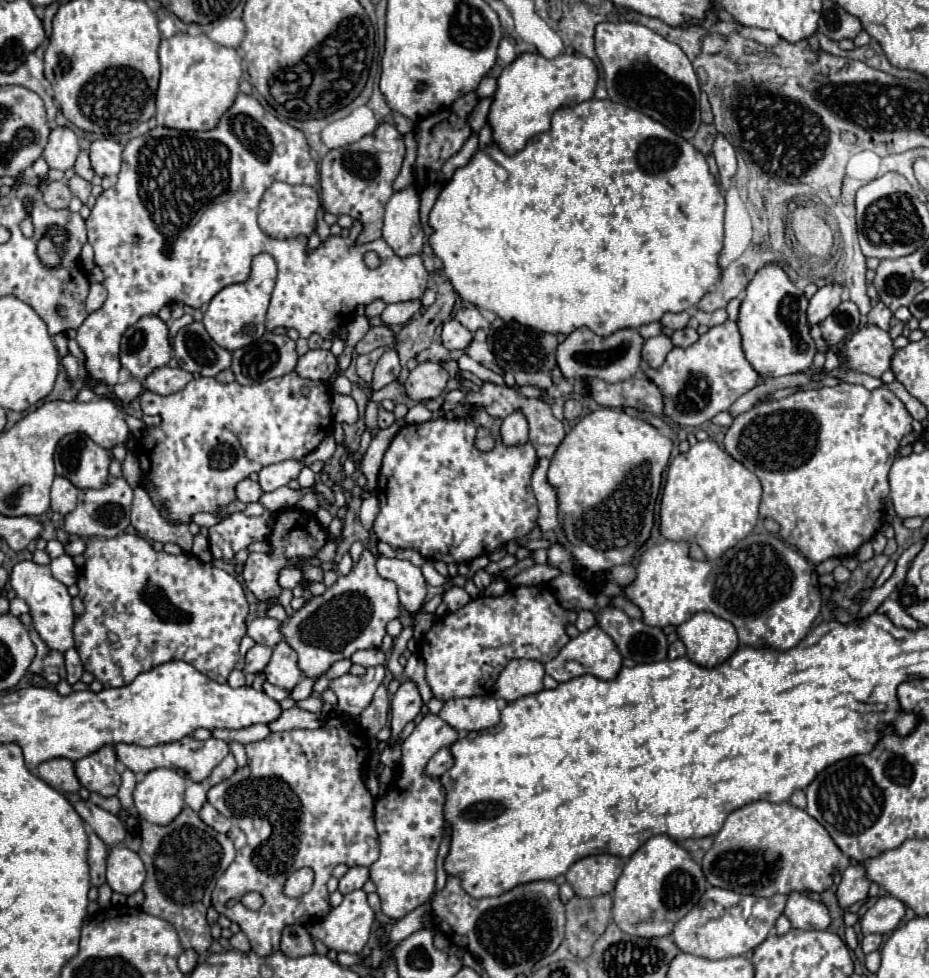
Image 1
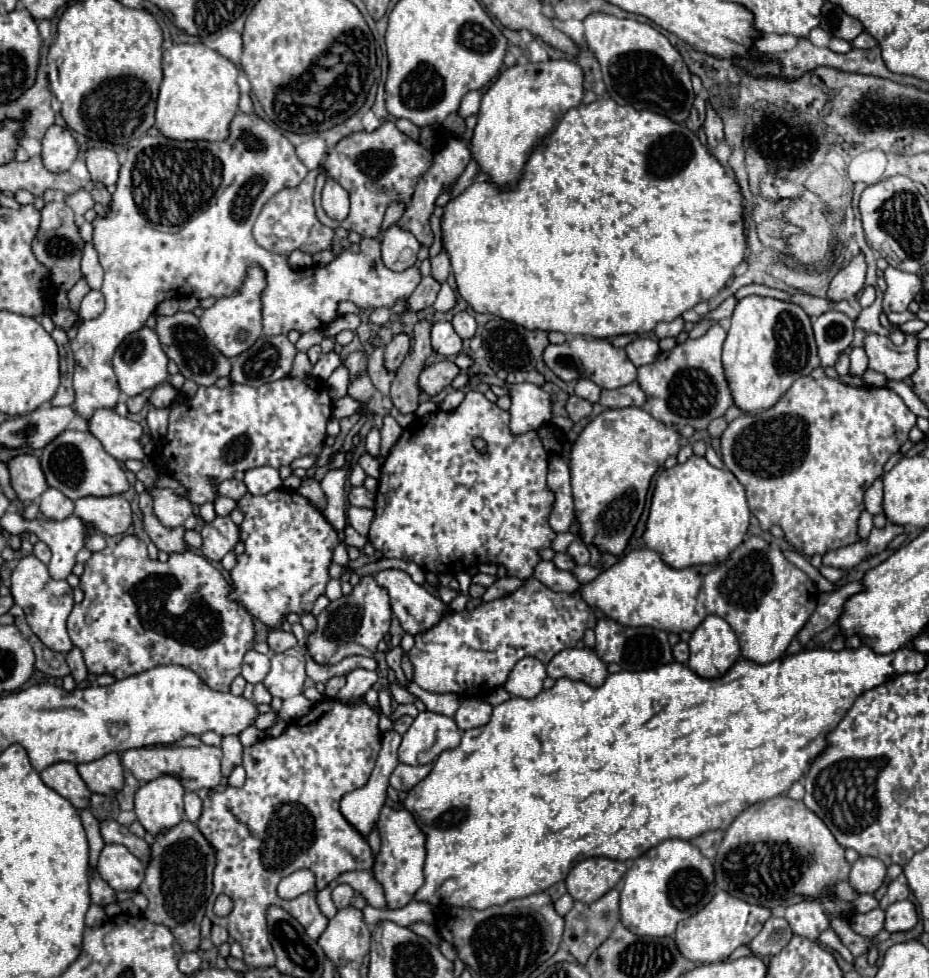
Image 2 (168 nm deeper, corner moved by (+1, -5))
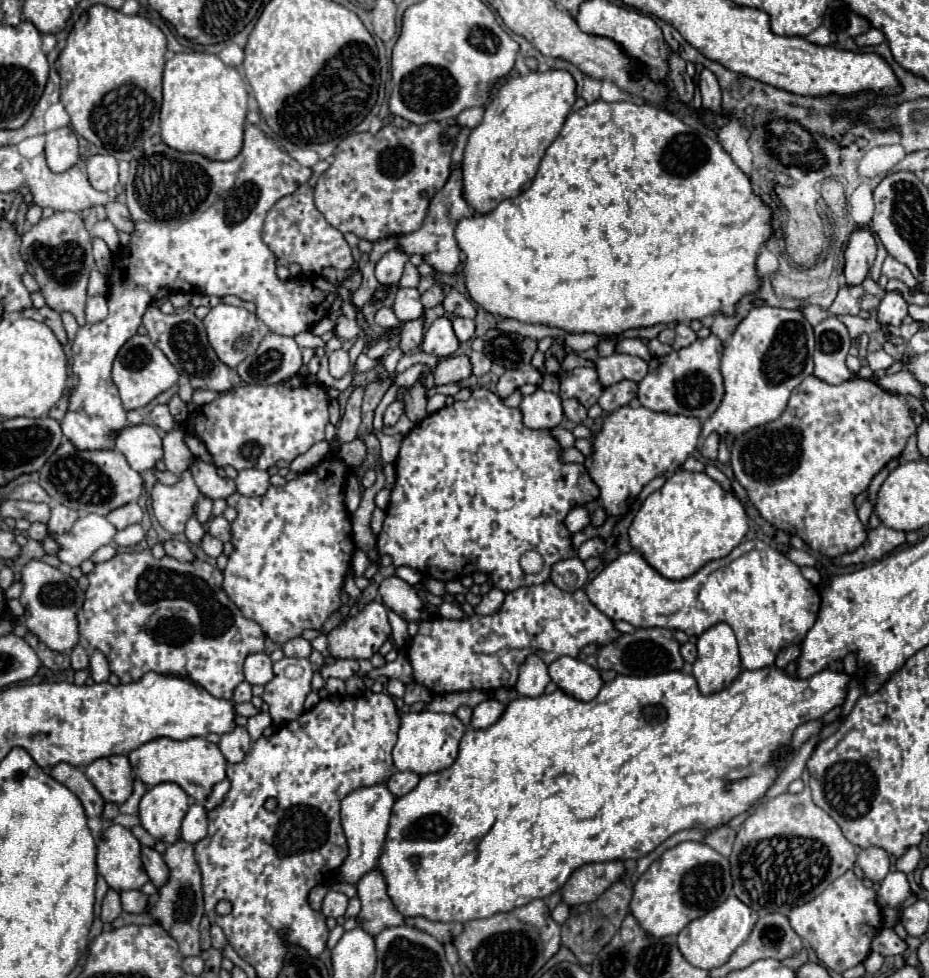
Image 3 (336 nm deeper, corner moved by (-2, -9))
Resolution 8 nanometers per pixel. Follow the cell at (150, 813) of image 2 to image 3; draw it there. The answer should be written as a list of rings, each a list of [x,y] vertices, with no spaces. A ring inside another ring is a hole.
[[[158,783],[150,787],[140,801],[142,827],[164,843],[174,843],[188,809],[188,795],[176,783]]]

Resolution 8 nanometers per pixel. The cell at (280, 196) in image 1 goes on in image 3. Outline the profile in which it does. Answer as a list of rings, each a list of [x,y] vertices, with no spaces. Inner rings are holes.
[[[318,161],[312,167],[312,177],[300,185],[292,195],[282,197],[266,215],[264,229],[262,229],[262,241],[270,247],[270,251],[278,257],[282,263],[298,263],[308,277],[318,277],[324,267],[336,267],[336,269],[350,269],[354,265],[352,253],[348,243],[344,241],[342,233],[328,225],[324,215],[314,205],[314,185],[318,177],[328,169],[328,161]]]

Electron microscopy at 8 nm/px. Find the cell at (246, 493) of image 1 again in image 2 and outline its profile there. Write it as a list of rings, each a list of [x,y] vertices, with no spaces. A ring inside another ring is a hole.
[[[227,479],[227,481],[221,481],[217,485],[217,495],[223,495],[223,497],[231,497],[231,499],[239,499],[247,493],[247,487],[243,481],[239,479]]]

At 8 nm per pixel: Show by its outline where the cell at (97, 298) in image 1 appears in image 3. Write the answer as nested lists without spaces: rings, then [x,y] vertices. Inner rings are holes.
[[[104,295],[88,297],[88,301],[86,301],[86,321],[88,323],[100,323],[100,321],[104,321],[106,315],[108,315],[106,297]]]

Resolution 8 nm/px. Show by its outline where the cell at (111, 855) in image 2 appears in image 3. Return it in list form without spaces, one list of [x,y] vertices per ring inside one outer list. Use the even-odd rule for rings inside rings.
[[[112,825],[102,833],[96,865],[108,887],[116,891],[140,889],[148,881],[140,861],[140,843],[122,825]]]

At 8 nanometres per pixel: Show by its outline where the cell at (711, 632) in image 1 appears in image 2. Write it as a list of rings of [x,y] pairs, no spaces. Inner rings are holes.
[[[709,615],[691,635],[689,667],[703,679],[725,675],[739,657],[739,641],[729,623]]]

